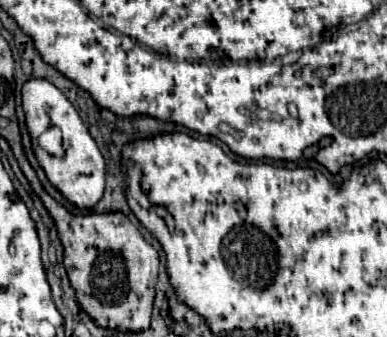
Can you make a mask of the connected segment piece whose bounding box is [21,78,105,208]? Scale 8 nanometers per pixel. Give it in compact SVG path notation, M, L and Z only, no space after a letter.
M31 78L23 84L21 90L21 104L23 104L23 112L25 112L25 124L27 124L27 132L35 144L35 138L51 128L51 126L61 126L63 130L63 148L65 148L65 156L61 160L55 160L57 164L57 176L51 176L49 182L61 190L61 194L75 204L77 208L93 208L99 198L103 196L103 186L105 186L105 160L95 144L95 140L91 138L87 126L83 124L79 112L73 108L73 104L65 98L65 94L55 88L49 80L45 78Z

